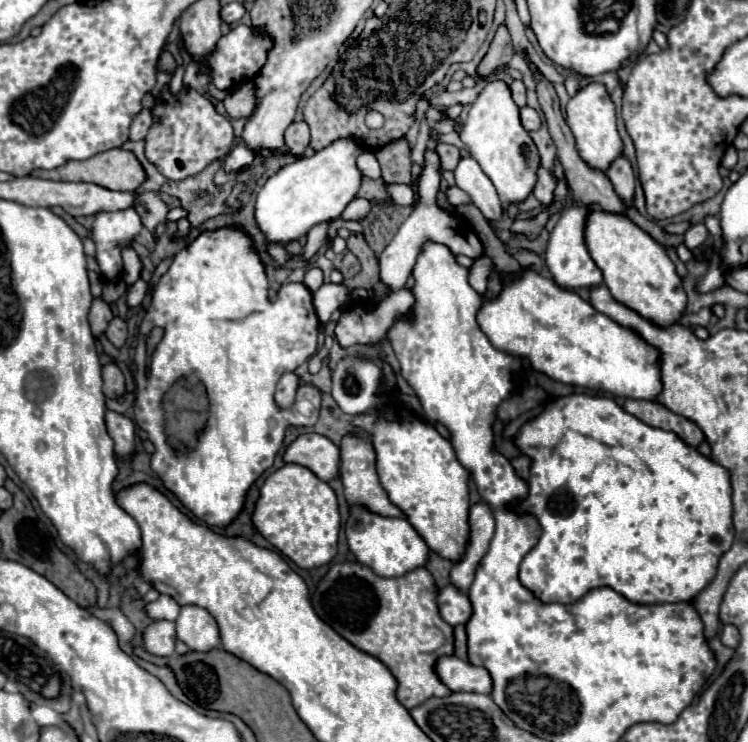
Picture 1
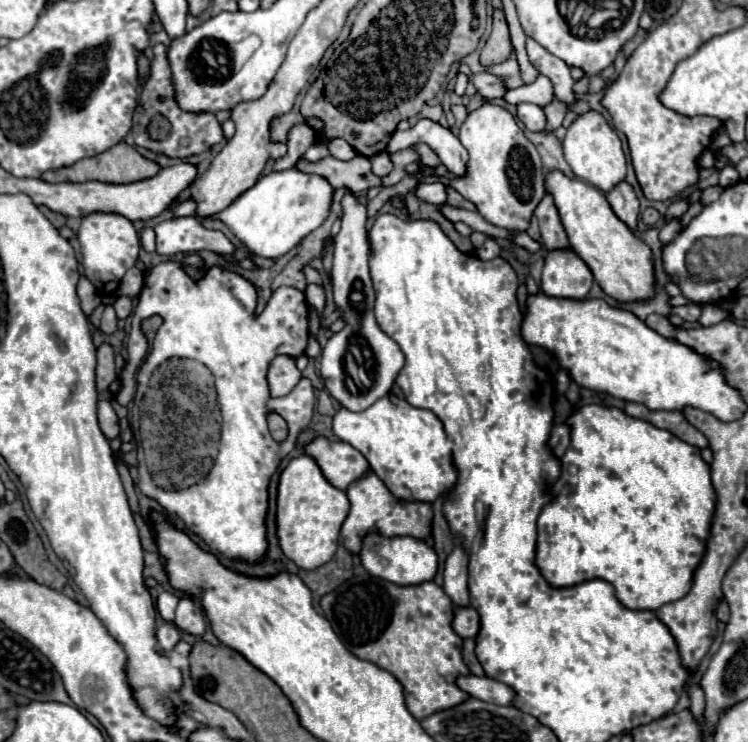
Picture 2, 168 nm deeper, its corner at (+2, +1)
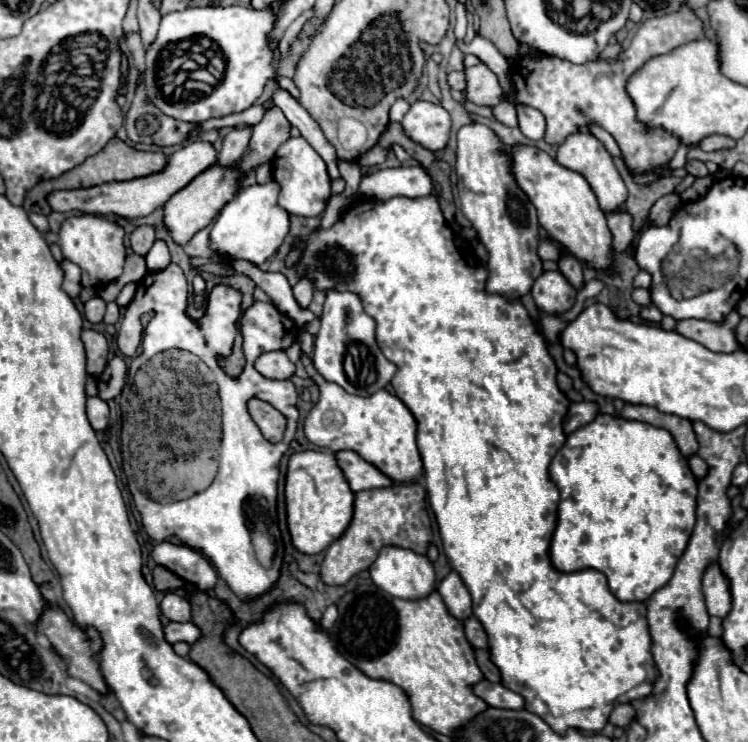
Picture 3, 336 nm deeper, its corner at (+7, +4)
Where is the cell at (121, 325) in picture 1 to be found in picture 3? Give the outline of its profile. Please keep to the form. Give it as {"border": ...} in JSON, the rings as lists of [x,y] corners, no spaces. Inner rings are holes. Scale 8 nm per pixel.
{"border":[[[99,296],[87,300],[83,314],[91,324],[99,324],[103,320],[103,314],[105,314],[105,300],[101,300]]]}

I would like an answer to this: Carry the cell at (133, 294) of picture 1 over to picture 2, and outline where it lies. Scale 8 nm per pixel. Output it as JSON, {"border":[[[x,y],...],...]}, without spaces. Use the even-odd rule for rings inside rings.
{"border":[[[118,297],[114,303],[114,309],[120,319],[126,319],[132,313],[132,299],[130,297]]]}

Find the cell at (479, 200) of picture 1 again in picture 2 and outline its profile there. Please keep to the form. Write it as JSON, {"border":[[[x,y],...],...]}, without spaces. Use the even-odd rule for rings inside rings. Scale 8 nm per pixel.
{"border":[[[420,119],[412,129],[406,131],[396,131],[386,147],[388,153],[404,151],[410,145],[416,143],[428,143],[440,157],[442,165],[454,173],[456,177],[466,175],[466,163],[468,163],[468,151],[462,147],[458,137],[450,133],[450,129],[442,127],[440,123]]]}

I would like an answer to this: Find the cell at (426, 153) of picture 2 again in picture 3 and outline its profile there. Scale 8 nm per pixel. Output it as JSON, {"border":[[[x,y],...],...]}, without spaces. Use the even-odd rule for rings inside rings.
{"border":[[[375,146],[375,148],[371,148],[367,154],[363,154],[363,156],[359,158],[359,164],[361,164],[361,166],[375,166],[375,164],[381,164],[381,162],[385,160],[385,154],[387,154],[385,148]]]}

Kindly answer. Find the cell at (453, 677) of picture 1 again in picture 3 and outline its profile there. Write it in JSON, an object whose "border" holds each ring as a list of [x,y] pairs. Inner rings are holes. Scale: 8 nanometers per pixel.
{"border":[[[483,680],[475,684],[473,690],[479,698],[483,698],[493,708],[511,708],[511,710],[525,708],[525,700],[517,692],[511,692],[509,688],[505,688],[503,684],[491,684]]]}

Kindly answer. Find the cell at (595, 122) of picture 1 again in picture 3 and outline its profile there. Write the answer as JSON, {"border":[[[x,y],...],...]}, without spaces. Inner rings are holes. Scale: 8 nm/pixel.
{"border":[[[577,132],[577,134],[571,134],[559,148],[557,148],[557,162],[569,170],[575,170],[579,172],[581,176],[585,176],[585,180],[589,182],[589,186],[593,188],[595,196],[597,196],[597,202],[599,202],[599,208],[603,212],[615,212],[619,210],[625,200],[627,200],[627,188],[613,164],[613,156],[605,150],[605,146],[593,136],[593,134],[587,134],[587,132]]]}

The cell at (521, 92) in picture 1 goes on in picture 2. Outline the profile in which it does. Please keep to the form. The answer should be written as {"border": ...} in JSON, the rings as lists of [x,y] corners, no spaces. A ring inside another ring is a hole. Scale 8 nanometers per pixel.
{"border":[[[486,71],[474,75],[474,85],[486,99],[502,99],[504,93],[508,91],[504,77],[498,77]]]}

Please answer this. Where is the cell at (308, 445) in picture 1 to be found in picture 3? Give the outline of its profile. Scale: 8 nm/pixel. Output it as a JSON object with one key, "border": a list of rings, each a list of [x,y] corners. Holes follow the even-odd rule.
{"border":[[[351,450],[349,452],[337,452],[335,456],[337,456],[339,466],[343,468],[345,478],[347,478],[353,492],[371,490],[371,488],[387,488],[387,486],[395,484],[389,476],[385,476],[373,464],[363,460],[357,452],[351,452]]]}

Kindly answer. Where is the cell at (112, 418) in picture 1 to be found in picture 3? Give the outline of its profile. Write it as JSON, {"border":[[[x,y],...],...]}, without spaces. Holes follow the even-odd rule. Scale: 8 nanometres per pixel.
{"border":[[[87,398],[87,418],[93,430],[105,430],[109,422],[109,406],[101,398]]]}

